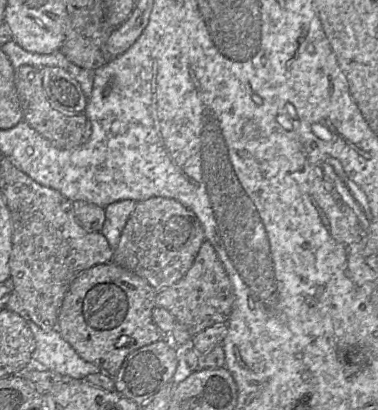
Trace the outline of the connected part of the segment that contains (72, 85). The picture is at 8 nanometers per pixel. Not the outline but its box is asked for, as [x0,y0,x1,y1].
[41,67,87,115]

